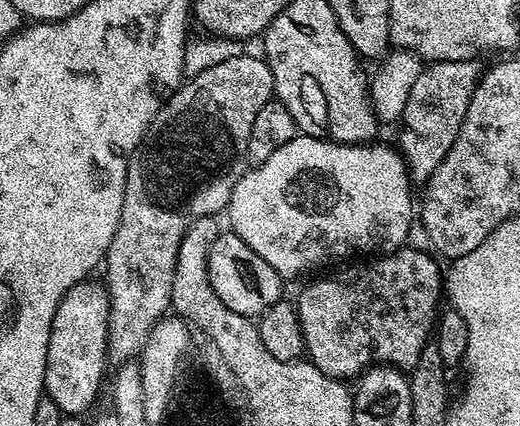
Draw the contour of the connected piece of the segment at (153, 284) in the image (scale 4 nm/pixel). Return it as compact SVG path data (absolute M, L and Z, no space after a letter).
M239 54L227 58L225 62L220 62L217 66L211 66L208 70L189 77L181 88L176 89L174 95L167 99L156 114L154 121L148 126L140 146L136 146L136 150L130 155L128 170L126 171L126 185L124 186L124 206L120 210L120 222L116 226L116 234L108 246L104 261L104 269L106 268L104 283L106 291L110 293L110 320L106 324L108 326L106 359L111 369L116 370L121 364L131 363L146 347L146 343L150 341L150 335L155 324L171 311L170 290L172 288L172 278L174 277L176 258L184 234L190 229L192 222L196 222L205 216L217 217L219 215L218 211L221 208L223 211L229 205L236 182L240 182L242 175L248 171L246 151L248 150L248 138L252 134L252 121L256 119L256 113L260 111L260 106L267 104L273 96L274 79L272 78L272 70L267 66L265 59L261 55L245 56L245 54Z

